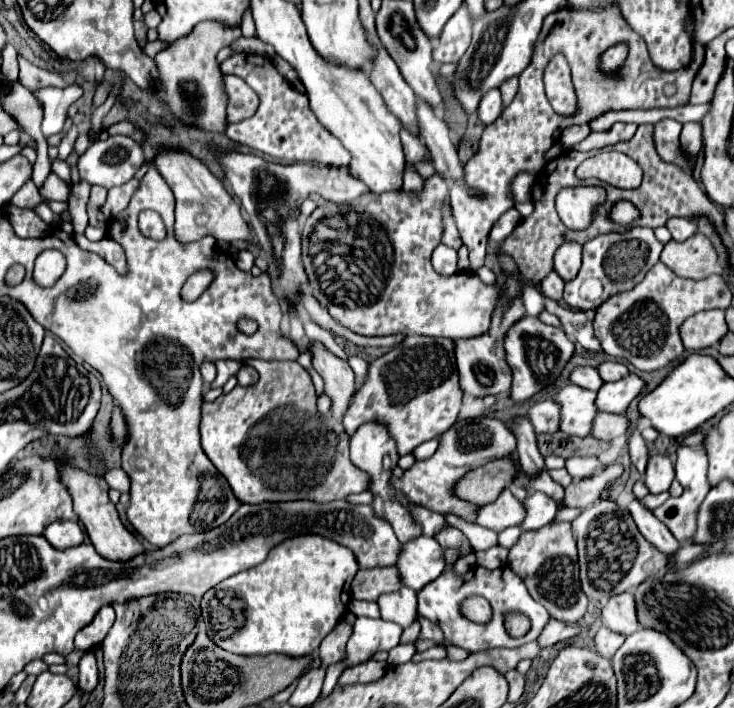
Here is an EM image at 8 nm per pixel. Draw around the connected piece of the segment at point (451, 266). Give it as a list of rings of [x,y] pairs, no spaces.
[[[439,244],[433,250],[431,262],[439,274],[455,274],[457,272],[457,250],[453,250],[445,244]]]

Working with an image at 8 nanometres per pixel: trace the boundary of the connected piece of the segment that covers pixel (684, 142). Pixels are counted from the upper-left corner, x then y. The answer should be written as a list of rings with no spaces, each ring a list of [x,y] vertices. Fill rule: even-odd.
[[[689,122],[683,124],[683,132],[681,132],[681,146],[685,148],[685,152],[689,152],[689,156],[693,156],[693,160],[697,158],[697,152],[701,148],[703,136],[701,136],[701,122]]]

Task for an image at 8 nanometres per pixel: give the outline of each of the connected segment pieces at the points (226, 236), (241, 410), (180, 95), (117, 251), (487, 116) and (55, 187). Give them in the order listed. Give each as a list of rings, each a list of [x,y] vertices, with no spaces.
[[[163,148],[155,160],[155,168],[161,172],[165,182],[175,194],[177,208],[175,208],[175,234],[181,242],[193,242],[201,236],[213,234],[217,240],[225,242],[245,242],[249,246],[255,246],[253,232],[243,218],[239,202],[227,192],[223,182],[189,150],[183,148]]]
[[[245,360],[249,366],[259,366],[259,382],[247,388],[235,386],[229,394],[219,396],[215,402],[203,404],[201,418],[201,444],[209,460],[229,480],[235,496],[245,504],[257,504],[265,500],[313,500],[331,502],[341,500],[347,494],[365,490],[365,472],[355,468],[349,460],[349,436],[343,424],[327,426],[329,418],[323,418],[317,410],[317,394],[311,376],[297,362],[263,362]]]
[[[215,20],[199,22],[187,36],[175,40],[167,50],[155,56],[163,90],[157,96],[169,102],[173,114],[185,124],[195,124],[205,130],[225,132],[225,92],[221,88],[221,70],[215,54],[241,36],[239,26],[227,26]]]
[[[81,234],[81,236],[77,236],[77,242],[79,242],[79,248],[91,250],[91,252],[99,254],[99,256],[105,258],[107,262],[111,262],[119,272],[125,270],[125,251],[121,248],[121,244],[115,242],[113,238],[103,238],[103,240],[91,242],[91,240],[87,240],[87,238]]]
[[[497,88],[489,90],[481,102],[479,102],[479,108],[477,108],[477,114],[481,118],[483,124],[491,124],[493,120],[497,120],[497,116],[501,114],[501,94]]]
[[[51,172],[47,176],[47,180],[43,182],[43,186],[39,188],[39,194],[41,194],[43,200],[67,200],[69,188],[57,174]]]

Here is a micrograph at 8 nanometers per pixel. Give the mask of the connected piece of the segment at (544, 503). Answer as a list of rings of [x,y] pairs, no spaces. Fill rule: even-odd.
[[[533,492],[533,494],[527,496],[525,502],[523,502],[523,506],[525,506],[525,510],[527,510],[527,516],[525,516],[521,528],[523,528],[523,530],[539,530],[539,528],[547,526],[547,524],[553,520],[555,512],[559,510],[557,504],[559,504],[559,502],[553,500],[553,498],[549,498],[547,494],[543,494],[543,492]]]

